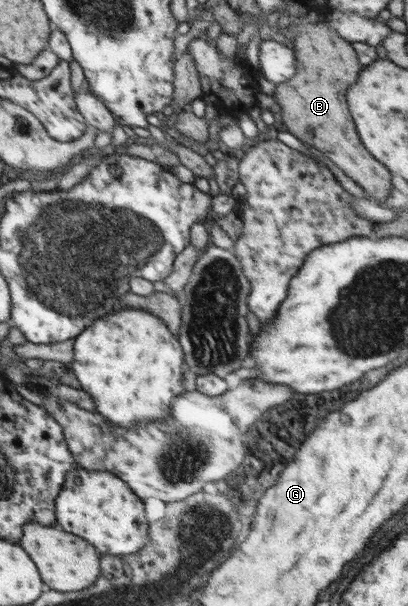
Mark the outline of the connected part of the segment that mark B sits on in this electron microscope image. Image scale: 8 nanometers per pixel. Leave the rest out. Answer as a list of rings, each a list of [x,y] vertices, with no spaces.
[[[303,19],[293,27],[293,41],[288,43],[296,53],[296,73],[287,82],[277,84],[273,98],[280,107],[283,128],[307,146],[319,149],[329,161],[352,179],[373,200],[385,200],[391,190],[389,171],[375,161],[359,143],[353,121],[345,103],[345,87],[357,77],[359,63],[353,43],[343,41],[325,22],[307,23]]]

